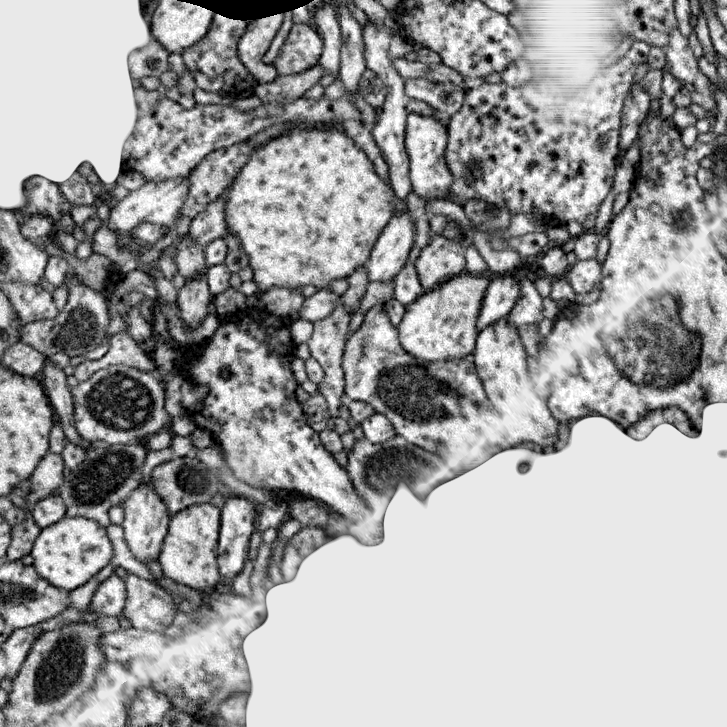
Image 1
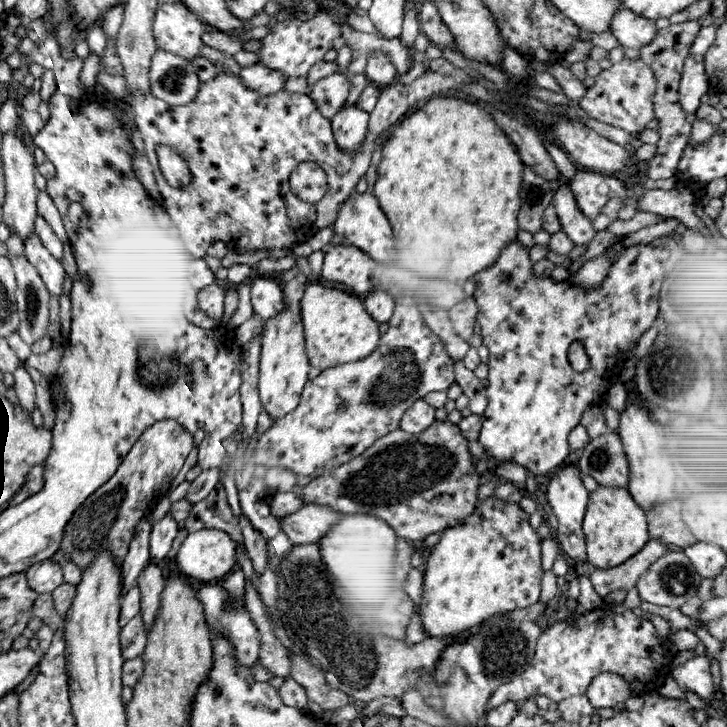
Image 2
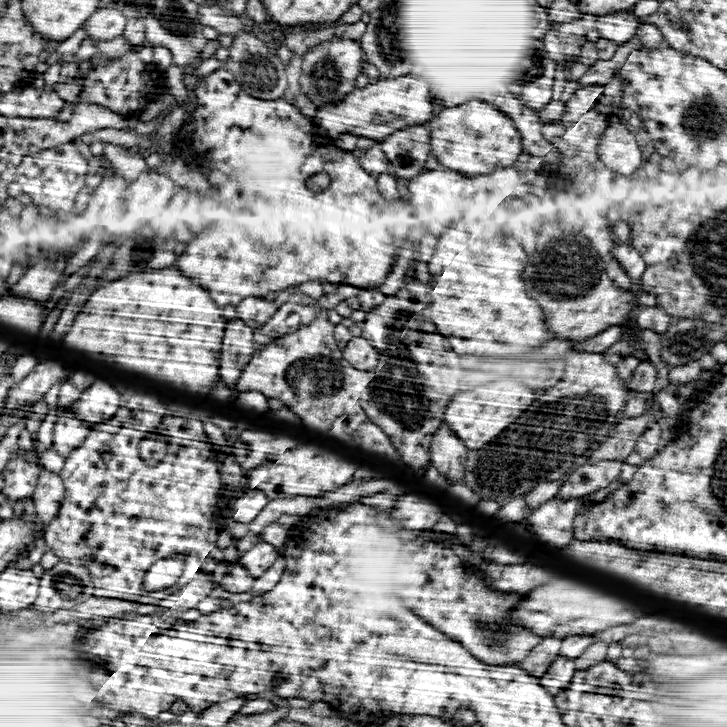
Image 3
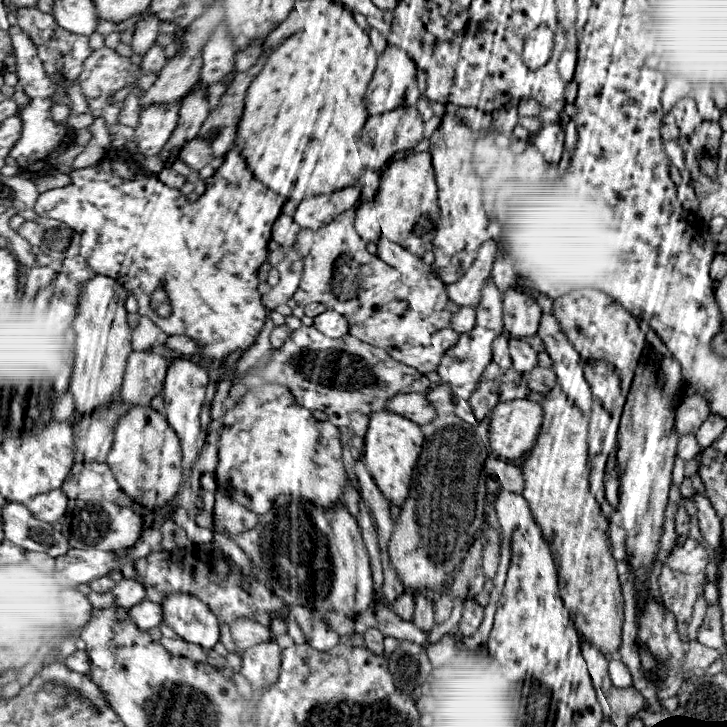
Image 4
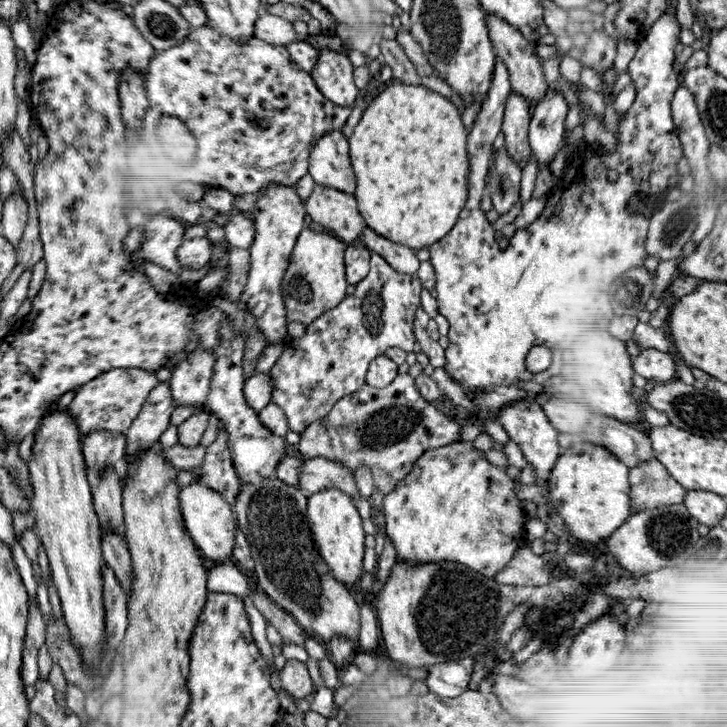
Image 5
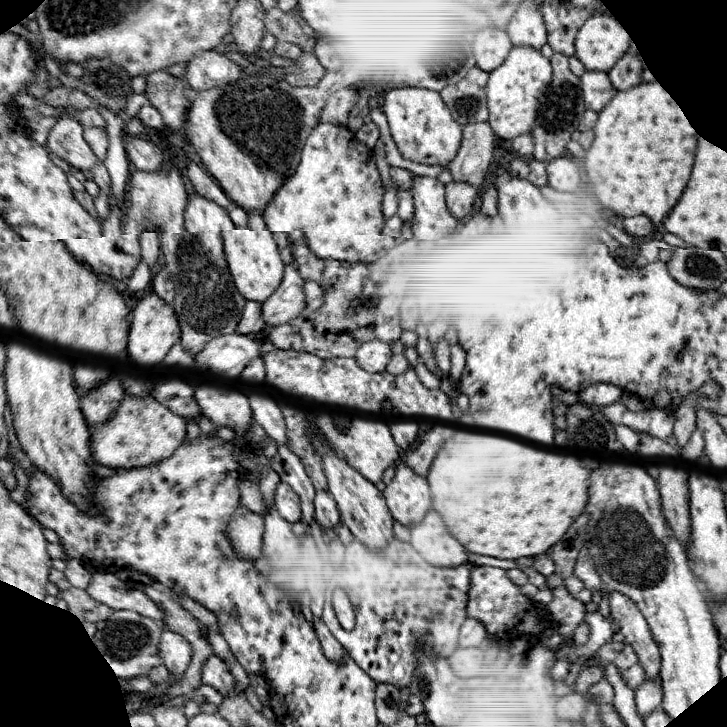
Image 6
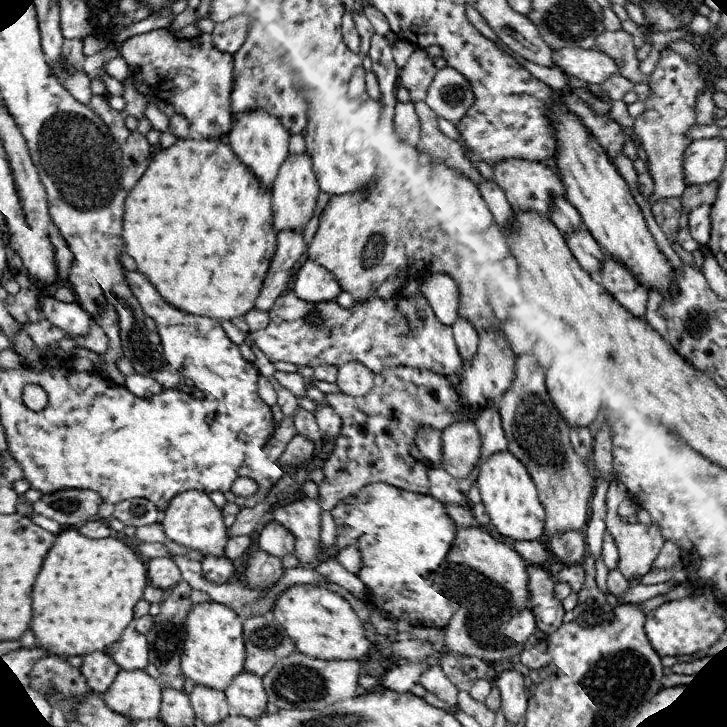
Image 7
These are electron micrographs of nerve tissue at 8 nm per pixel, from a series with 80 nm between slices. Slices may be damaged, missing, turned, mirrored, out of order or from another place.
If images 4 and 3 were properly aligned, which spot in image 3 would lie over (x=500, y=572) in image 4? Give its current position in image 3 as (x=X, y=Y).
(x=612, y=482)

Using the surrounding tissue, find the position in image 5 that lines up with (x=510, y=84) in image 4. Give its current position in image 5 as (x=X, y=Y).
(x=212, y=172)

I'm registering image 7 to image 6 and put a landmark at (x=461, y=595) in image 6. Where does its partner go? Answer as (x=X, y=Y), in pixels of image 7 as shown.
(x=236, y=87)

